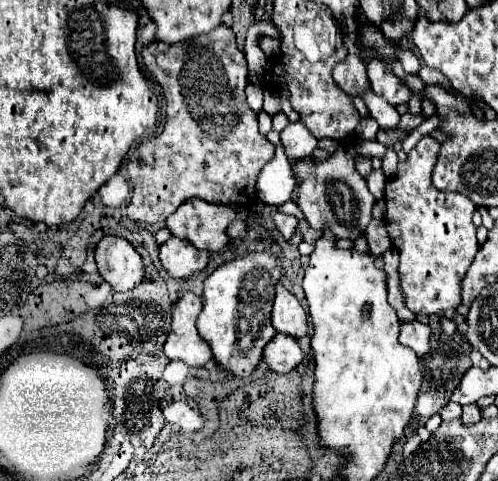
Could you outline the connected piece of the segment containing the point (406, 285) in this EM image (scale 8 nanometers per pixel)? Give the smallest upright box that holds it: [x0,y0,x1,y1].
[385,135,479,315]

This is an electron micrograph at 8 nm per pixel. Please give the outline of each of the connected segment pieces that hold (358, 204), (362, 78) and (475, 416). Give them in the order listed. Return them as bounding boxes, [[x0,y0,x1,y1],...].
[[293,147,375,241],[333,47,369,97],[461,403,481,425]]

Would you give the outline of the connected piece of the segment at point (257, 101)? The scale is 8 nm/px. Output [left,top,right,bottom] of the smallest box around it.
[245,83,263,113]

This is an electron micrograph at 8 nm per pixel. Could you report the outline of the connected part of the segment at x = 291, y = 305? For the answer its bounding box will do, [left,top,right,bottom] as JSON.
[273,283,307,339]

